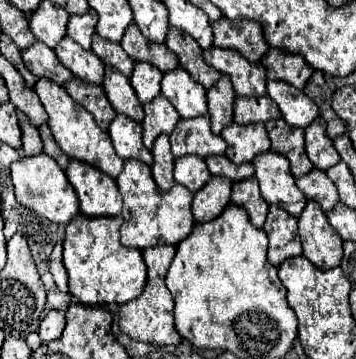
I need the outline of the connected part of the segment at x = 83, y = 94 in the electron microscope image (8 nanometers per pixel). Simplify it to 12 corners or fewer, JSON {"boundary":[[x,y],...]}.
{"boundary":[[78,80],[64,84],[66,92],[84,106],[102,130],[116,112],[102,86]]}

